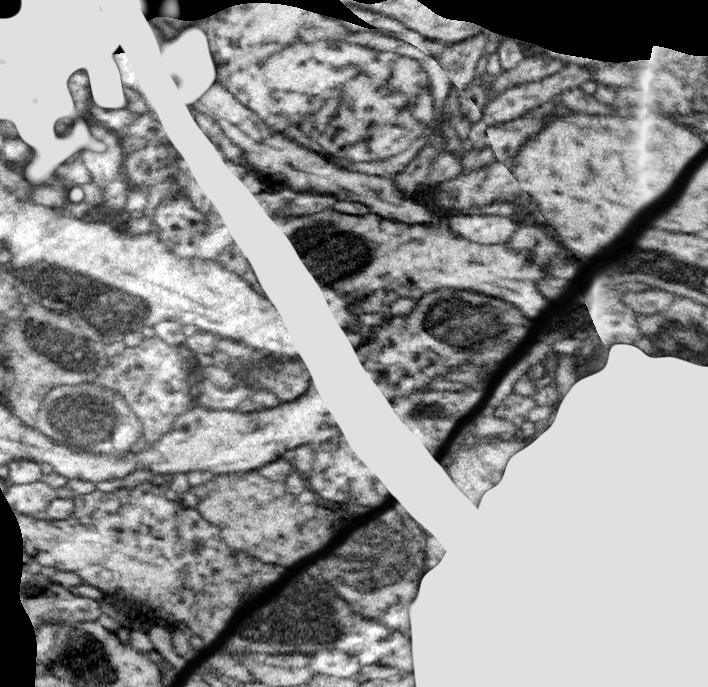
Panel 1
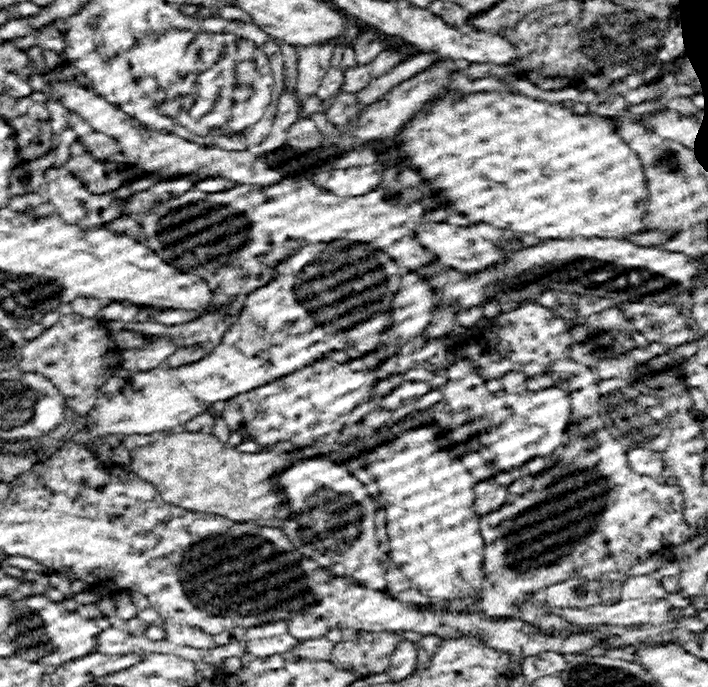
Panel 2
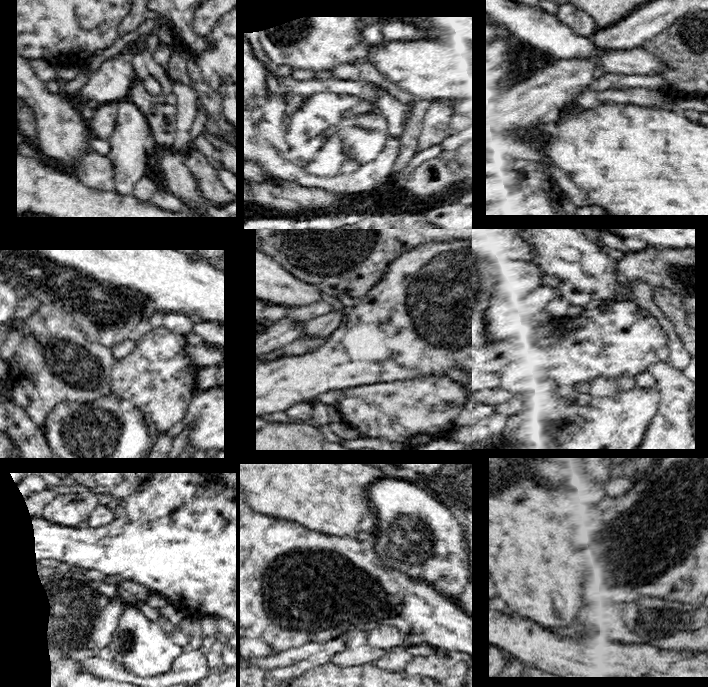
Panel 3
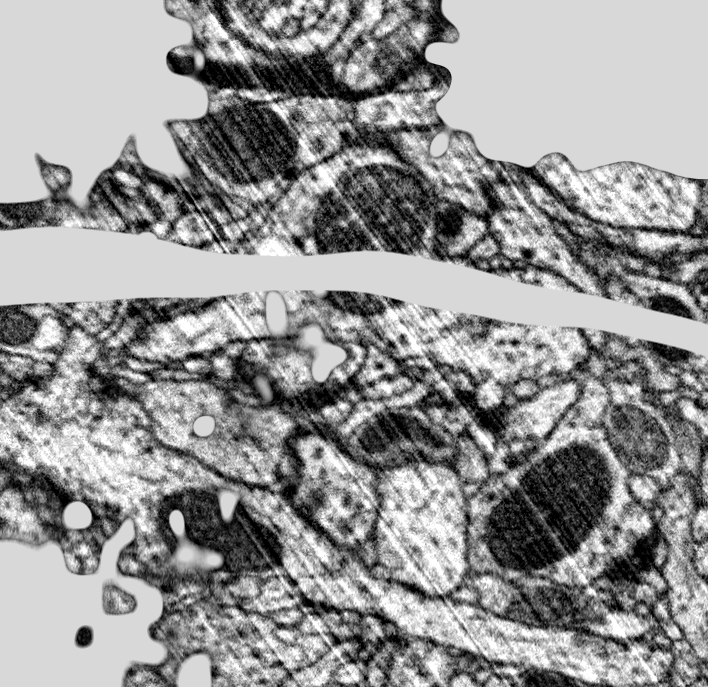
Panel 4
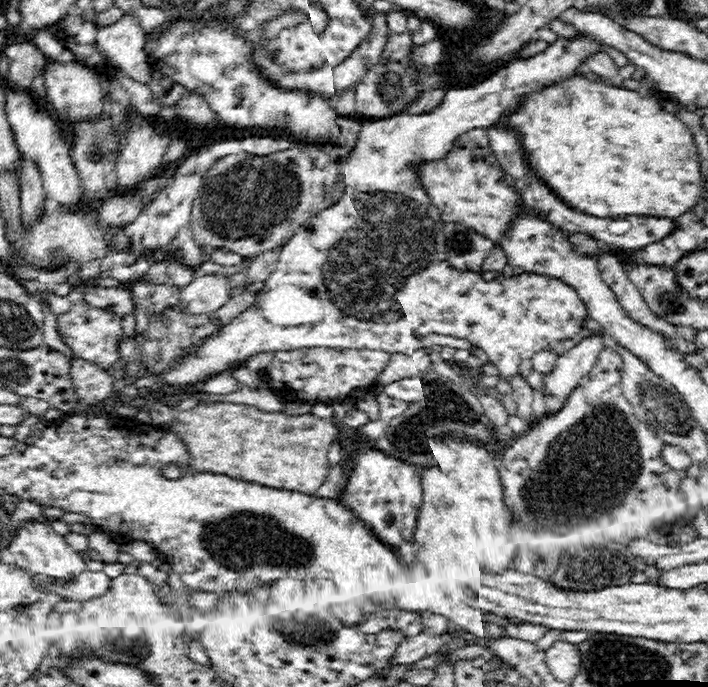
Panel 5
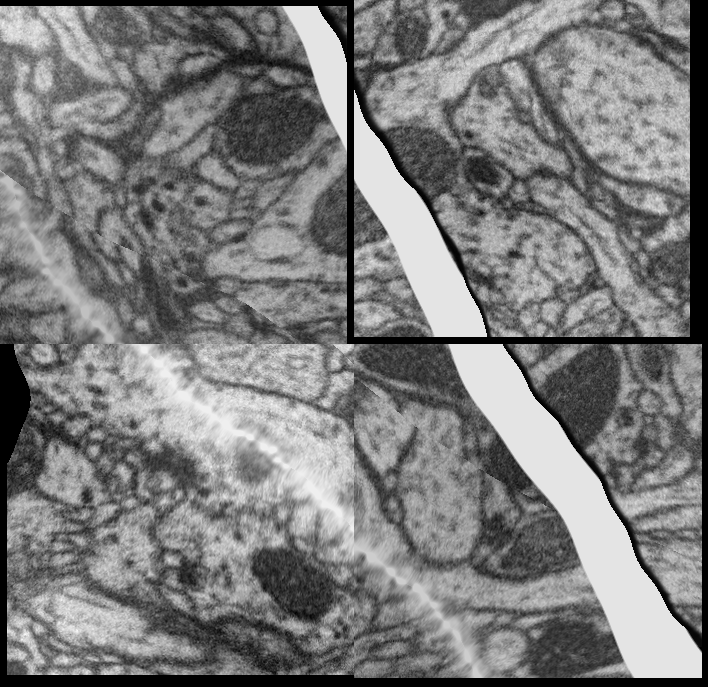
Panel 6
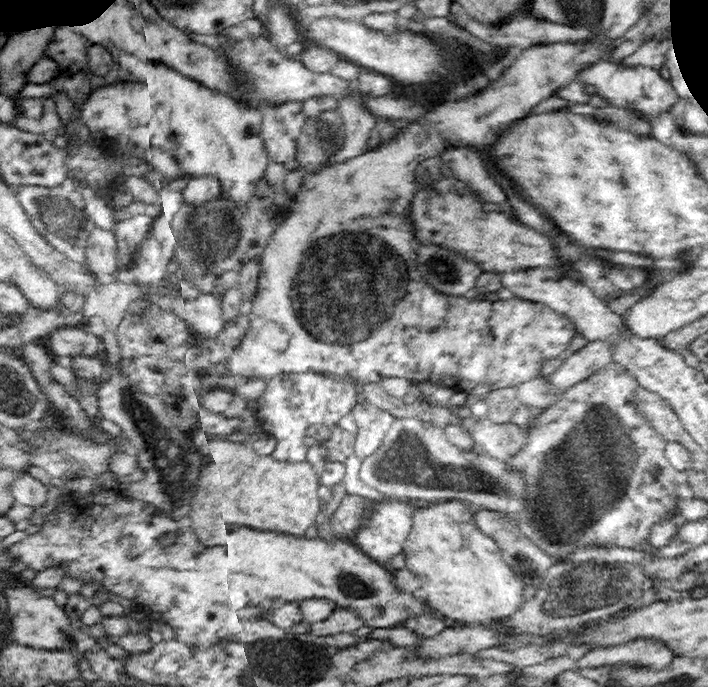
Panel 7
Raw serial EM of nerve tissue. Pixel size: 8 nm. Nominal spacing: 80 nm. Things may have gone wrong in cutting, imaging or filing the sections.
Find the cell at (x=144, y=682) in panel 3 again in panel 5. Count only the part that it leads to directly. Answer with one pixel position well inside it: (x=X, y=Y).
(x=91, y=584)

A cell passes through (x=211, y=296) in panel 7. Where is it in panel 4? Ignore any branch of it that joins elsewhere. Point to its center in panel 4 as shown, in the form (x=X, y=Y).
(x=193, y=229)

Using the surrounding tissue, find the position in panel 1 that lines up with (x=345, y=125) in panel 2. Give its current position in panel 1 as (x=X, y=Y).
(x=489, y=167)

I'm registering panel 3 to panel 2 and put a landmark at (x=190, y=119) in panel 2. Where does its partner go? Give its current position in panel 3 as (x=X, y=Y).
(x=305, y=166)

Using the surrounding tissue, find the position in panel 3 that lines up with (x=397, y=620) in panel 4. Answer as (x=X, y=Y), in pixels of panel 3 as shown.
(x=516, y=652)

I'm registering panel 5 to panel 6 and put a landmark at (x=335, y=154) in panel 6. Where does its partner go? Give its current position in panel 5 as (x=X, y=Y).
(x=319, y=222)

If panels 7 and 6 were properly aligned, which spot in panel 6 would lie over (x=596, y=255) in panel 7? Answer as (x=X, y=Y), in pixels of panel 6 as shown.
(x=613, y=187)

